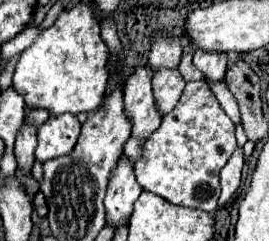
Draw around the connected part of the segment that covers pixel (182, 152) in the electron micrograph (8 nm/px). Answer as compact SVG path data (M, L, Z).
M206 81L186 83L178 105L162 117L162 125L144 143L144 153L134 167L142 189L160 195L174 205L216 211L220 197L218 173L236 149L236 125L222 111Z

